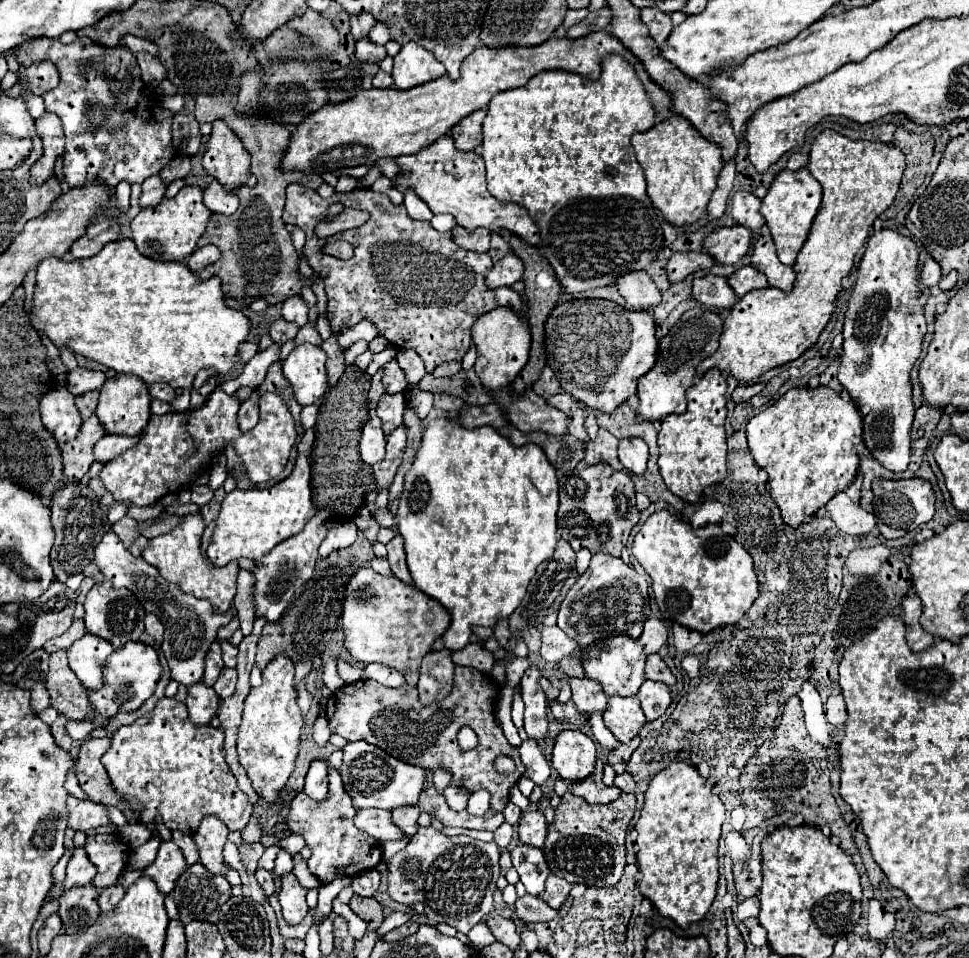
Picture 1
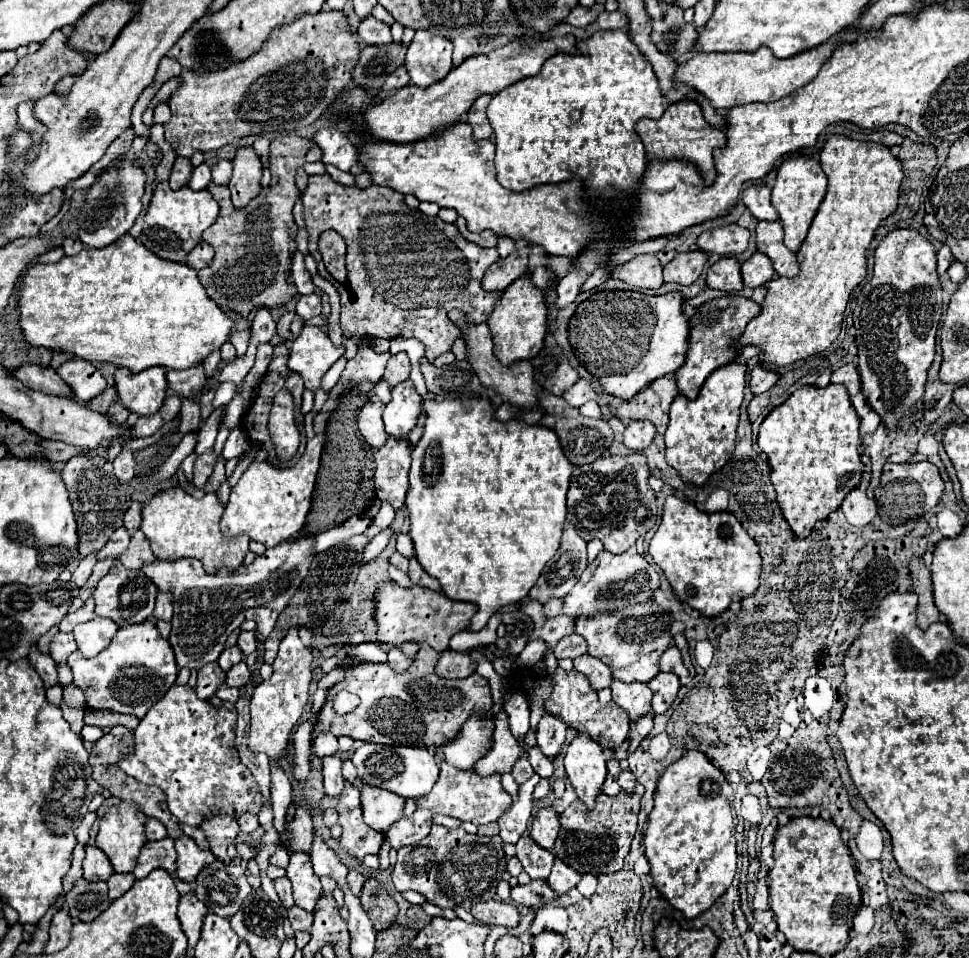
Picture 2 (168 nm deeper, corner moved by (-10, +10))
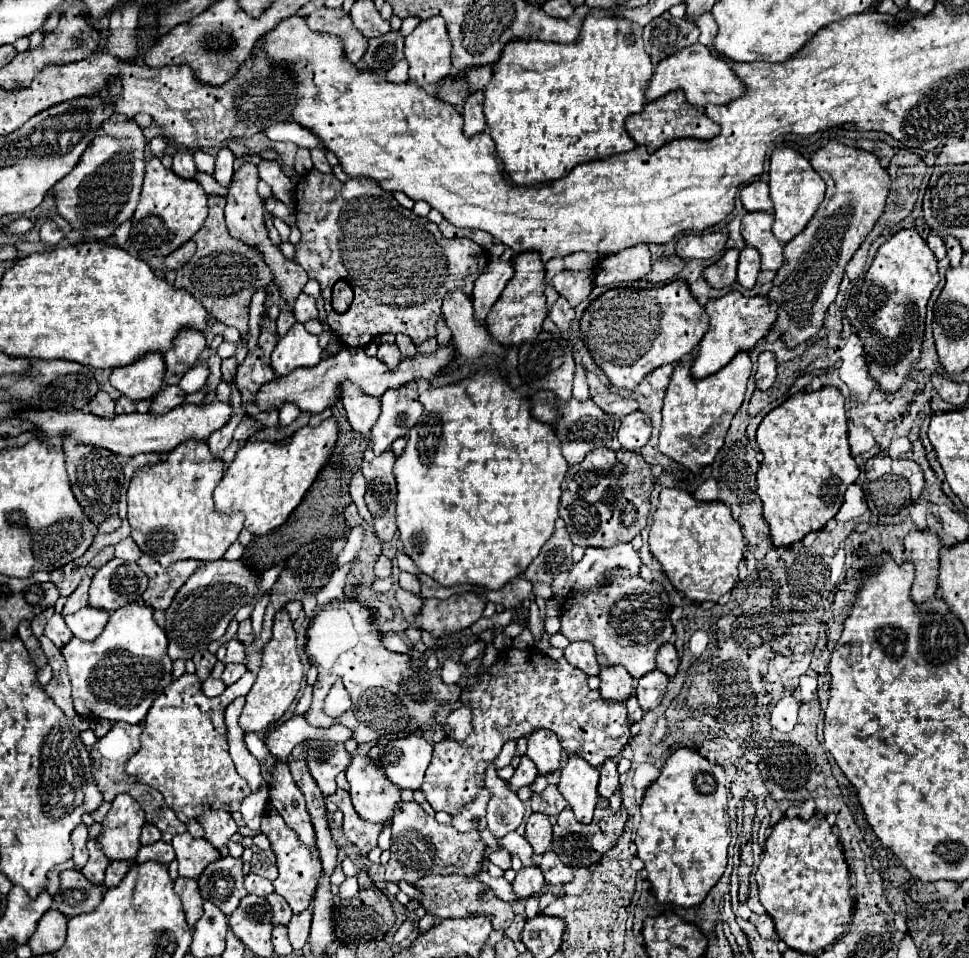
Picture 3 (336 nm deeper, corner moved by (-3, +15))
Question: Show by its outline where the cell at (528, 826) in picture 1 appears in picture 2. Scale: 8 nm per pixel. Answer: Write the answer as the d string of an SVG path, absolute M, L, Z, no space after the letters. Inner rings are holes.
M552 807L538 809L538 813L532 817L532 831L530 831L534 841L544 849L552 849L558 831L560 831L558 813Z

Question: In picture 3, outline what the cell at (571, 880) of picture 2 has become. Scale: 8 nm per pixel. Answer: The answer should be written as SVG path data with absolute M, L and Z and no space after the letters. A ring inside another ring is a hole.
M545 852L539 864L547 884L567 884L573 880L573 868L565 866L553 852Z

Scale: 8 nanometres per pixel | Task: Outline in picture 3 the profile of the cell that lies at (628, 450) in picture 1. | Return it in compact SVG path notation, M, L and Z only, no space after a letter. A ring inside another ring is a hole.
M631 412L621 420L617 438L623 448L639 452L651 438L651 420L643 412Z

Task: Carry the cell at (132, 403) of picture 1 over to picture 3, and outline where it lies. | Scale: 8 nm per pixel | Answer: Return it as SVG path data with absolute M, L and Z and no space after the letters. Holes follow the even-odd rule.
M147 352L133 364L119 366L111 372L111 386L131 400L145 400L157 396L165 376L163 354Z

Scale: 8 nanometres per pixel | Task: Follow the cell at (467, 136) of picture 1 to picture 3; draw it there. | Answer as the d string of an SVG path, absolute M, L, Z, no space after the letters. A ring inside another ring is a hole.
M471 92L465 98L463 104L463 118L465 118L465 136L473 136L473 134L481 134L487 130L487 122L483 116L483 92Z

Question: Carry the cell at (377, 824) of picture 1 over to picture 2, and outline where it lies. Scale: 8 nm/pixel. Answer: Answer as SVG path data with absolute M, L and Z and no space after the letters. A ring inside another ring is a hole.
M362 787L364 821L380 833L386 833L386 829L404 815L404 803L404 797L388 793L386 789Z

